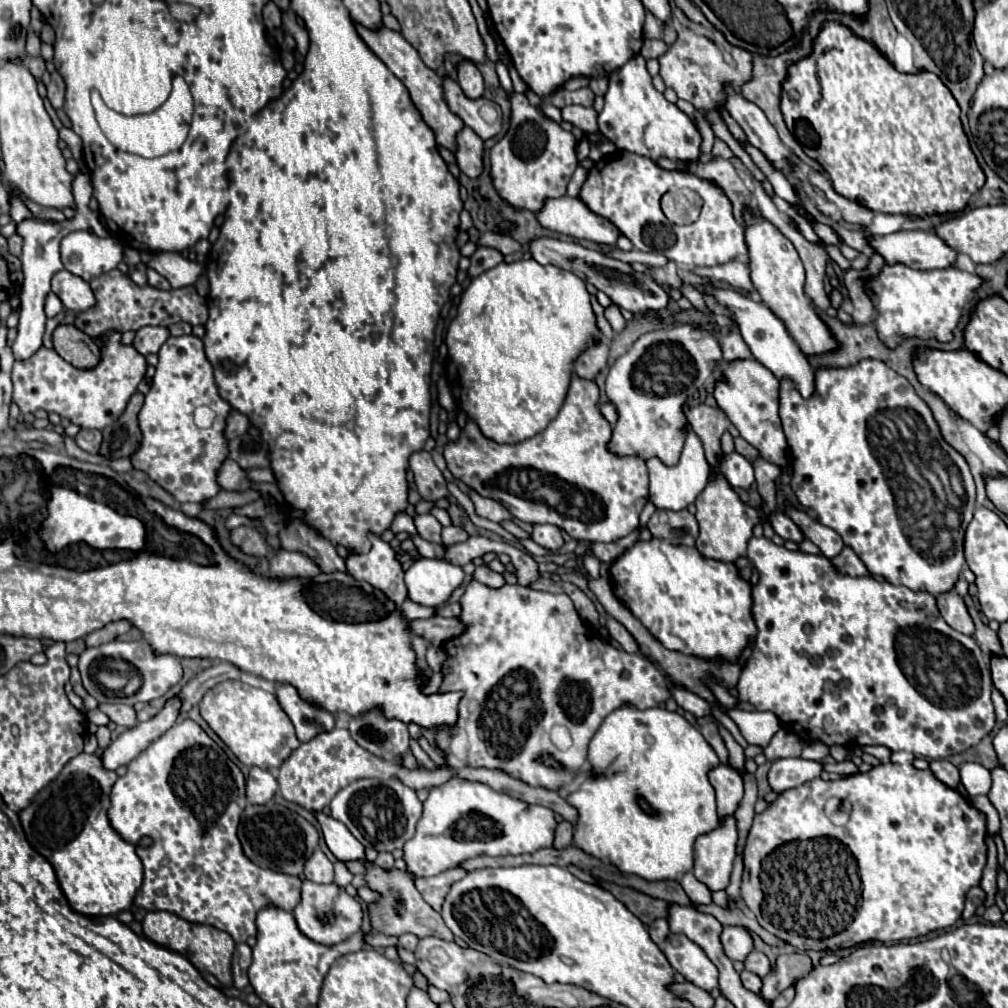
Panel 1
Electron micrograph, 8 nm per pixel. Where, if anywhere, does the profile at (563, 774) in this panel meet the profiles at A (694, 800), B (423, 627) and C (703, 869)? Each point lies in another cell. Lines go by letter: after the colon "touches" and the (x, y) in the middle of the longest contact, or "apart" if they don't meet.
A: touches (598, 729)
B: touches (459, 634)
C: apart

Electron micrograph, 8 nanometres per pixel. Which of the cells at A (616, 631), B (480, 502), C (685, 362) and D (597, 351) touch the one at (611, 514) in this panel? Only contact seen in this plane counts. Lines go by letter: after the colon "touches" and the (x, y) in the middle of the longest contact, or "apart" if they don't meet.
A: apart
B: touches (494, 500)
C: touches (621, 454)
D: touches (583, 378)

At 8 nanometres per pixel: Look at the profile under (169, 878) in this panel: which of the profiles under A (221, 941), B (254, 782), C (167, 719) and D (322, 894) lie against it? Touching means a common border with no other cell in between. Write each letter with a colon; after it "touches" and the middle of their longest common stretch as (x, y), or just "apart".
A: touches (195, 922)
B: touches (245, 790)
C: touches (152, 741)
D: touches (299, 895)

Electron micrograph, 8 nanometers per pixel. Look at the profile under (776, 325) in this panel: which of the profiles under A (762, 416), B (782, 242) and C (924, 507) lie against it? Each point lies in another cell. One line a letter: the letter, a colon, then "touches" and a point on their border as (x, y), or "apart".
A: touches (774, 375)
B: touches (784, 324)
C: touches (798, 389)

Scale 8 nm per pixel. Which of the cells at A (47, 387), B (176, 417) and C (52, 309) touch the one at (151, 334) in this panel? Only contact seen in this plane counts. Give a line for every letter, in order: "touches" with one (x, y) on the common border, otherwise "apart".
A: touches (137, 351)
B: touches (162, 344)
C: apart

